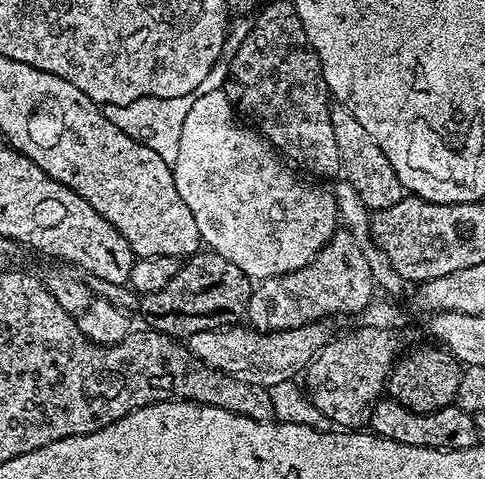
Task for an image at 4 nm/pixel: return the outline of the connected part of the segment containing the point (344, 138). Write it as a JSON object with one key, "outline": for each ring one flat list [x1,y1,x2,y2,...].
{"outline":[[344,107,330,110,332,131,336,131,336,147,340,147,341,176,352,187,356,187,356,195,366,204,366,208,377,211,384,207,392,207,392,203,400,203,404,195,402,183,396,171,392,171,392,163,388,163,388,155,376,147,376,139,356,123,356,119]]}

